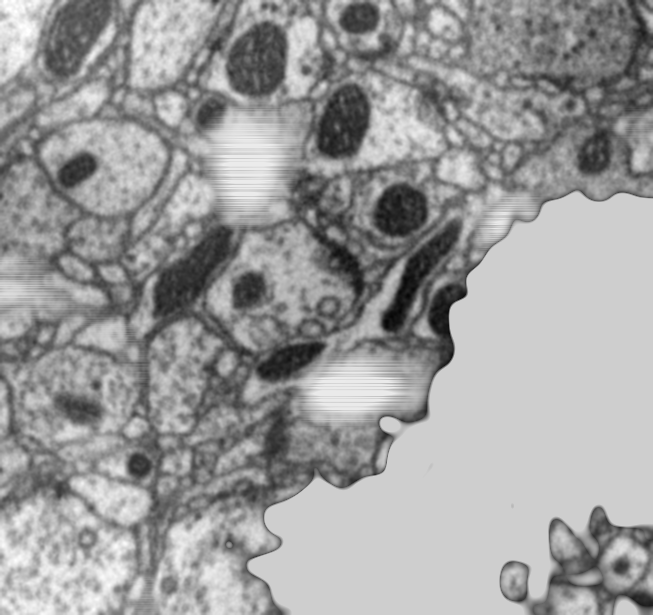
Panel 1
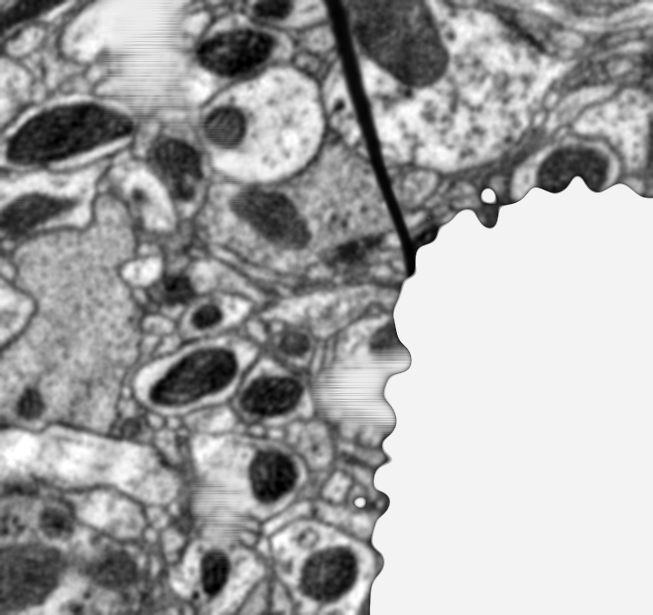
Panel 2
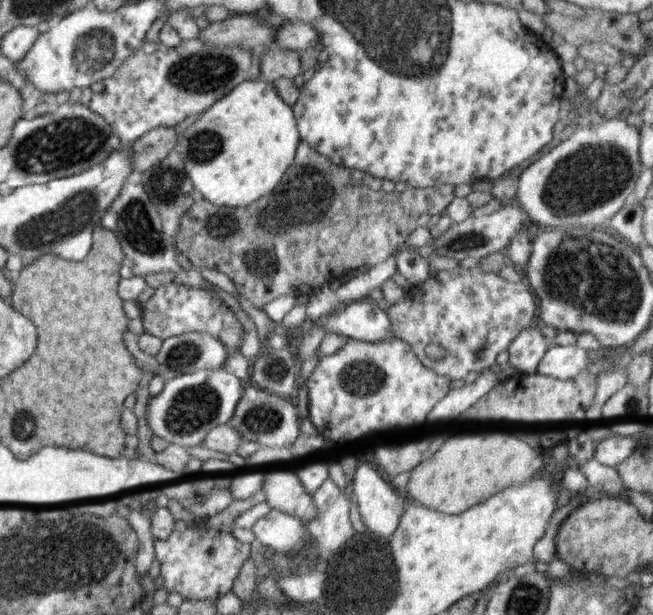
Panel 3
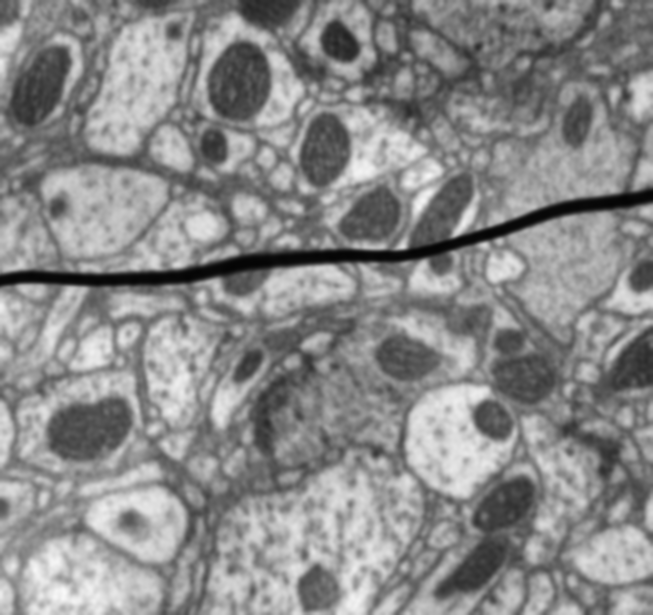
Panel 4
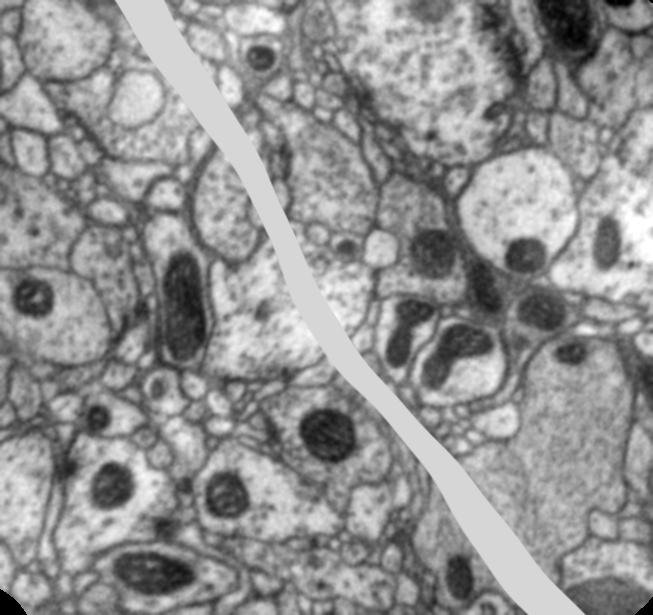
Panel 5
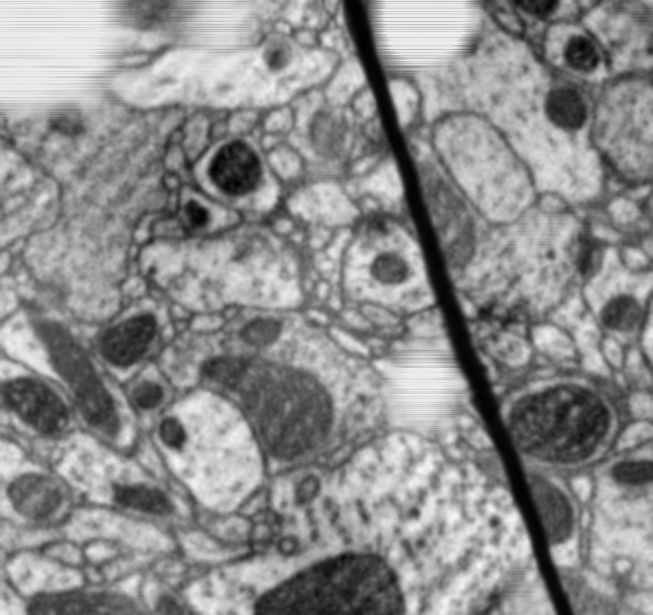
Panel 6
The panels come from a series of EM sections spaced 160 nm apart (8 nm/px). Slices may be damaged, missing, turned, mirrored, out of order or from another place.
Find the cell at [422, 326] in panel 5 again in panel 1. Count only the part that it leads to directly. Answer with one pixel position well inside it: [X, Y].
[298, 362]

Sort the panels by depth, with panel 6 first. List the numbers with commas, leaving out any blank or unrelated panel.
6, 3, 2, 4, 1, 5

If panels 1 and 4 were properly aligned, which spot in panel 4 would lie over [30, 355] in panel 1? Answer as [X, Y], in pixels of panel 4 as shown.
[35, 389]

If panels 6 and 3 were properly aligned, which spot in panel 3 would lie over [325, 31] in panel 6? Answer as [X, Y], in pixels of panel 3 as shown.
[242, 535]

